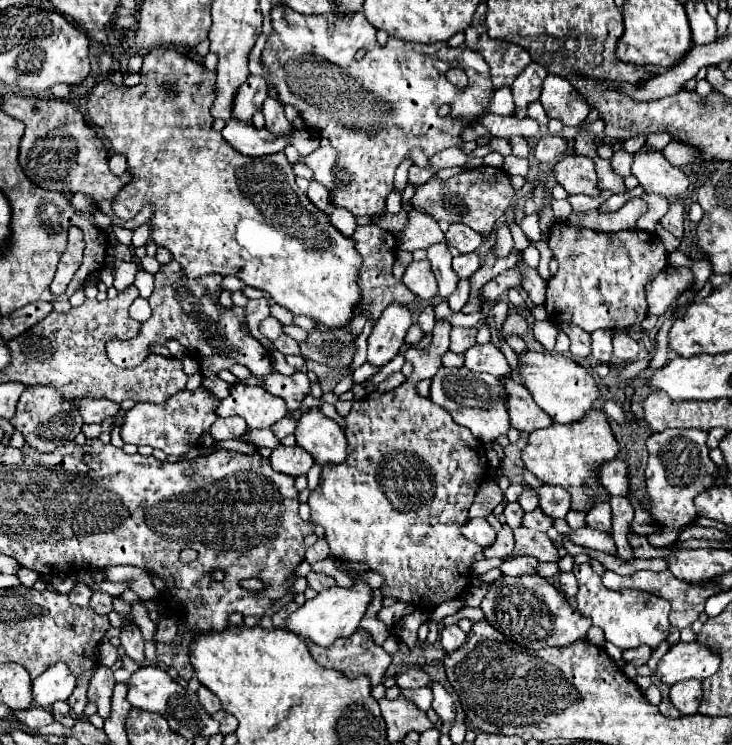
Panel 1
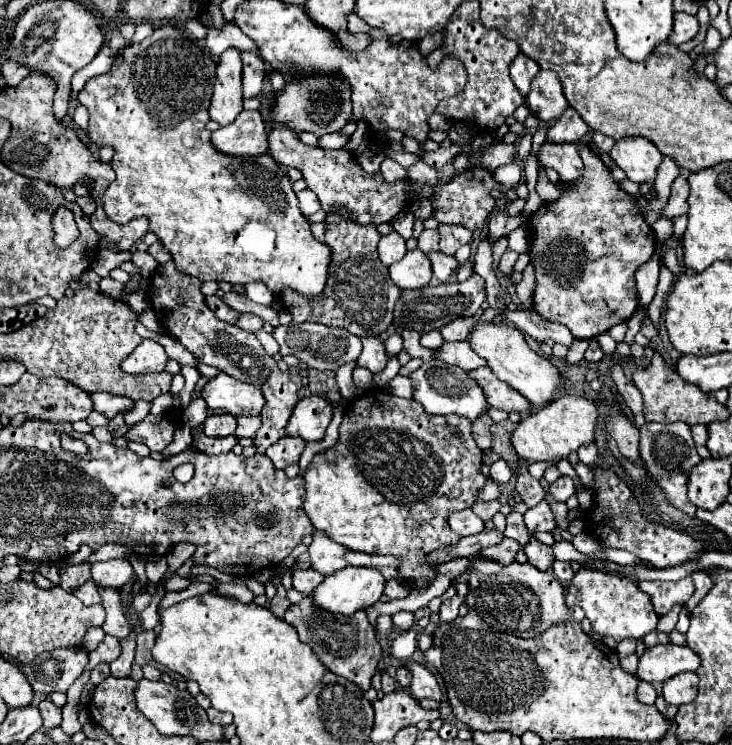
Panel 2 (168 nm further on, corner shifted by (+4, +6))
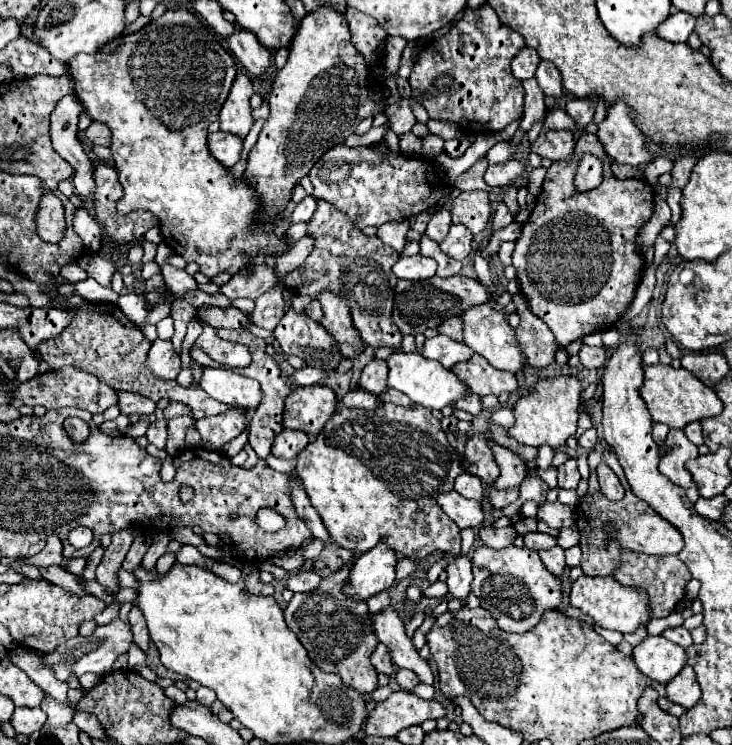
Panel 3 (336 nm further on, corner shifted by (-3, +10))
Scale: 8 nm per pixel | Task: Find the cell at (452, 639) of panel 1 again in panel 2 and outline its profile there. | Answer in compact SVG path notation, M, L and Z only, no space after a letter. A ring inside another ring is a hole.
M455 595L455 597L447 599L447 601L443 601L443 605L441 605L441 609L439 609L441 621L443 621L443 623L453 621L453 619L457 617L457 613L459 613L459 605L461 605L461 603L463 603L463 599L461 599L459 595Z

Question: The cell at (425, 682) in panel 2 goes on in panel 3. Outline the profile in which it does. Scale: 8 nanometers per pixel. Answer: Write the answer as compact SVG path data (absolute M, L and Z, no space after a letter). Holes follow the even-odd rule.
M388 607L378 615L372 615L374 621L374 631L378 639L390 649L392 661L398 667L412 669L422 683L432 685L434 683L434 671L426 659L422 659L412 643L412 639L404 631L404 623L400 621L398 613Z

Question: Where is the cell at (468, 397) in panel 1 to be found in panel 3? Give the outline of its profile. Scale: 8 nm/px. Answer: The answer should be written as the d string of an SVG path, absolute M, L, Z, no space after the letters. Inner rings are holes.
M398 351L390 355L388 359L388 387L406 393L414 403L428 407L428 409L444 409L448 405L454 405L458 399L464 399L470 395L470 389L464 387L464 381L456 377L456 373L450 373L450 369L444 369L438 361L428 361L426 357L418 353L404 353Z

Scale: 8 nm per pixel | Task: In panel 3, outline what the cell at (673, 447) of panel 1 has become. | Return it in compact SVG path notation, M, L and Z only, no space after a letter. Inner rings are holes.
M670 429L668 437L660 445L660 473L664 473L672 483L680 485L686 491L688 501L694 505L698 501L698 489L692 481L692 475L686 469L688 459L696 459L698 447L684 437L682 429Z

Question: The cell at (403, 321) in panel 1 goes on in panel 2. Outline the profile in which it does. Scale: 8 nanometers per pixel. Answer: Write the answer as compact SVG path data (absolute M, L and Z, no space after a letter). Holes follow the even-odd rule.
M365 337L357 365L369 369L371 373L381 373L385 369L387 355L385 355L385 345L379 337Z

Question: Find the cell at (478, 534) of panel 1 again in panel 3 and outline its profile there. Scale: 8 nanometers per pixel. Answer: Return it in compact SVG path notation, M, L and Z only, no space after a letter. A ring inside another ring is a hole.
M452 491L452 493L440 495L438 505L460 529L480 529L482 527L484 511L480 503L464 499L456 491Z

